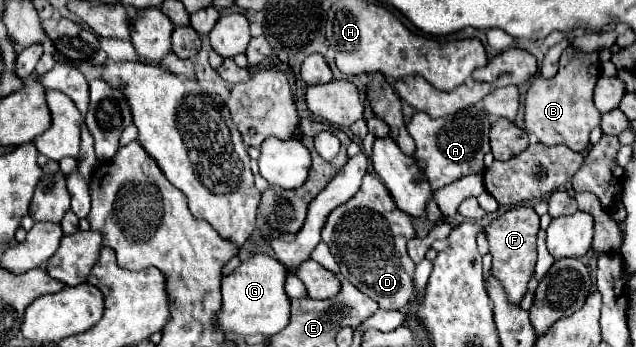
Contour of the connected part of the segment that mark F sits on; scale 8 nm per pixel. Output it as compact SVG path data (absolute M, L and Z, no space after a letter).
M517 206L507 210L505 214L501 214L499 218L493 218L487 226L485 226L485 234L489 238L489 252L493 254L493 272L495 276L501 280L509 302L519 304L523 294L527 292L527 282L533 276L533 268L535 268L535 260L537 260L537 248L535 248L535 240L537 240L537 232L539 232L539 216L535 214L535 210L531 206Z

